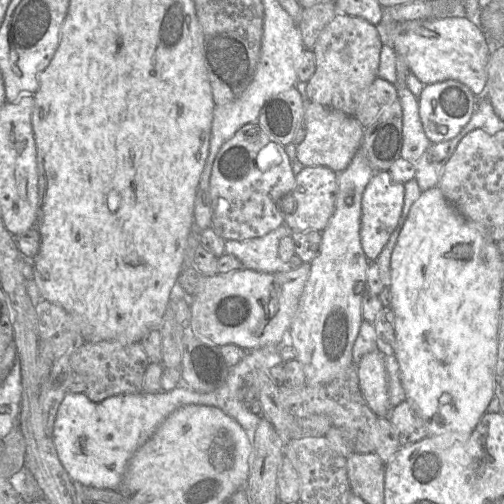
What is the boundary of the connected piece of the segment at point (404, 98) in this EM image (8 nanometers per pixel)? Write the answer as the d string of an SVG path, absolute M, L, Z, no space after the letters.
M407 86L398 88L397 96L402 107L401 157L415 164L432 142L426 136L419 116L419 99Z

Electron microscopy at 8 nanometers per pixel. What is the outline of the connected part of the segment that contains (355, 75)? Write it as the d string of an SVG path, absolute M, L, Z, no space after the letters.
M337 13L322 30L312 49L316 68L307 82L308 101L356 116L366 90L378 76L382 46L376 25L361 17Z

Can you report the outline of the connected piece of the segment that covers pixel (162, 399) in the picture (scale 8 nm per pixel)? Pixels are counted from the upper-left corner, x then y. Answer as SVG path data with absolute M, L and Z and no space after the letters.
M265 347L247 351L242 360L229 369L227 380L213 392L197 392L186 385L157 393L140 392L111 396L101 402L91 401L84 393L67 393L62 400L53 424L52 438L58 458L75 481L84 486L119 488L128 463L135 452L153 435L157 427L172 412L184 405L214 406L234 419L246 431L251 442L260 417L251 412L242 400L245 376L254 369L271 369L284 365L279 347Z

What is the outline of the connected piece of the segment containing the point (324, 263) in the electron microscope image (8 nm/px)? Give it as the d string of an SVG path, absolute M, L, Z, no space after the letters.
M359 148L347 168L338 174L336 207L322 232L320 252L311 262L311 272L292 321L291 344L296 350L296 360L302 364L308 385L328 383L341 376L353 364L353 346L363 322L362 302L368 293L367 271L371 264L363 252L360 238L362 197L374 173Z

